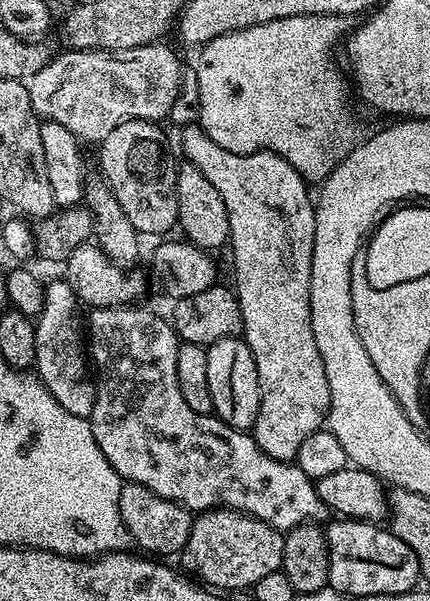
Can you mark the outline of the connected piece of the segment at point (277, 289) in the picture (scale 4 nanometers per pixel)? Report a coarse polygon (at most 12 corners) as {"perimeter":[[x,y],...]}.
{"perimeter":[[269,150],[200,166],[230,220],[258,448],[325,425],[316,212]]}

